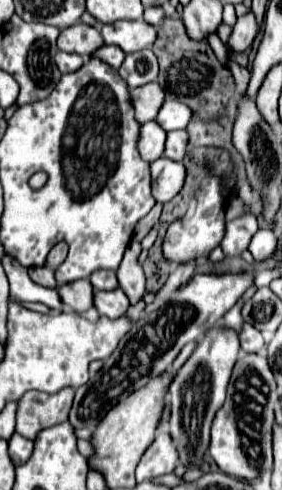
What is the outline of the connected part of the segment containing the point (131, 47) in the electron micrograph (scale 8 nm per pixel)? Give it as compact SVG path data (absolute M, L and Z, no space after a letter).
M139 19L139 21L117 21L113 25L103 25L101 29L105 43L121 47L125 53L135 53L141 49L147 49L157 39L157 29Z

